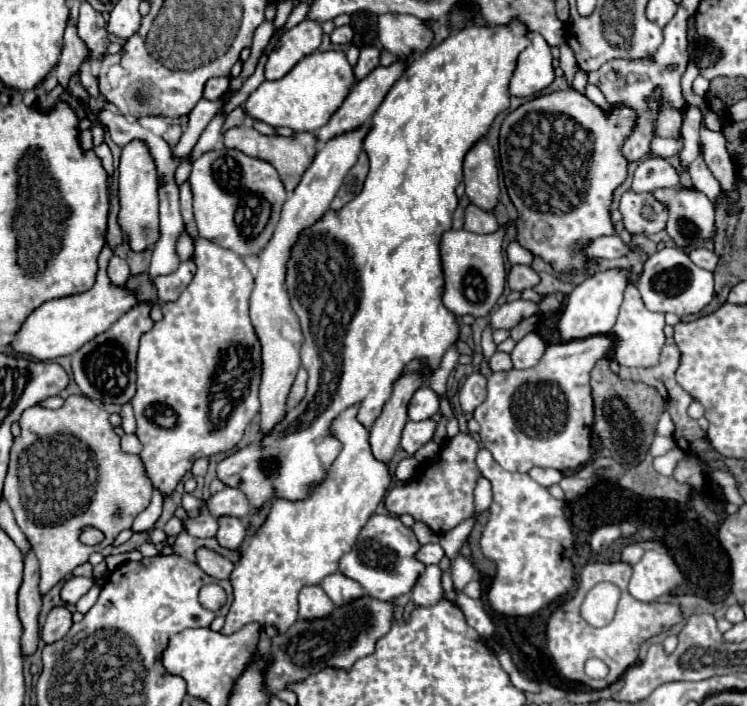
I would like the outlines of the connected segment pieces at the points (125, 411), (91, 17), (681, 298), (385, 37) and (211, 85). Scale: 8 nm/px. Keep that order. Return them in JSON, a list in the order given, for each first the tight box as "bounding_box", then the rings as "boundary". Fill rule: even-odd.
[{"bounding_box":[120,404,136,434],"boundary":[[[124,404],[120,416],[122,416],[122,430],[126,434],[134,434],[136,432],[136,418],[132,414],[132,406],[130,404]]]},{"bounding_box":[78,2,110,62],"boundary":[[[82,2],[80,16],[78,16],[78,36],[88,48],[88,60],[98,62],[102,56],[106,56],[106,48],[110,44],[108,32],[106,32],[106,20],[100,12],[92,10],[88,2]]]},{"bounding_box":[638,248,714,316],"boundary":[[[662,248],[652,256],[648,256],[648,260],[644,262],[638,288],[648,310],[688,316],[688,314],[698,314],[704,306],[710,304],[714,296],[714,278],[712,272],[698,268],[684,250]]]},{"bounding_box":[378,14,432,54],"boundary":[[[380,14],[378,40],[392,54],[408,54],[408,50],[424,52],[432,42],[432,30],[420,26],[420,18],[406,14]]]},{"bounding_box":[204,78,230,100],"boundary":[[[210,78],[204,86],[204,98],[216,100],[228,90],[228,86],[230,86],[230,78]]]}]

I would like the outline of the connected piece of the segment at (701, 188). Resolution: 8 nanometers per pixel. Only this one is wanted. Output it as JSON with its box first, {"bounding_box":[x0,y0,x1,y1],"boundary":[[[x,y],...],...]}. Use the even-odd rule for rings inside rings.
{"bounding_box":[690,144,720,202],"boundary":[[[700,144],[700,156],[690,164],[690,178],[692,178],[692,186],[698,192],[704,192],[712,202],[716,200],[716,194],[720,194],[720,184],[718,180],[712,176],[710,168],[706,166],[704,158],[702,158],[702,144]]]}

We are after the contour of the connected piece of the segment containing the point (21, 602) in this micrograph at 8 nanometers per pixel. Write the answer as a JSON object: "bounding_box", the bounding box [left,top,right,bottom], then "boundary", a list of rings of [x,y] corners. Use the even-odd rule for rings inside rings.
{"bounding_box":[18,550,42,654],"boundary":[[[30,550],[24,554],[24,582],[18,592],[18,616],[24,626],[22,652],[34,654],[38,644],[38,614],[42,606],[42,596],[38,590],[38,560]]]}

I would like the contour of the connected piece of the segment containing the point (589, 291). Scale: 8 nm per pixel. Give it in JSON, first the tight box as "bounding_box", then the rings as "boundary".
{"bounding_box":[558,270,628,342],"boundary":[[[600,270],[594,276],[586,278],[582,284],[578,284],[566,298],[564,310],[560,310],[558,316],[558,334],[562,342],[570,340],[582,340],[596,334],[610,334],[618,310],[622,304],[622,294],[626,288],[628,276],[624,270]]]}

